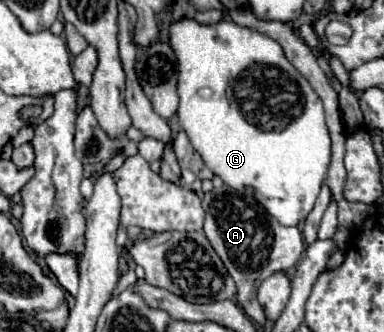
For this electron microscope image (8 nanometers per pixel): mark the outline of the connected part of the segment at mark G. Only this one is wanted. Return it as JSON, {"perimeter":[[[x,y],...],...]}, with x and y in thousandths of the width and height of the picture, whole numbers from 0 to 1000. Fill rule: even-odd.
{"perimeter":[[[474,54],[443,78],[443,139],[469,193],[464,367],[536,500],[599,566],[661,590],[734,681],[792,669],[818,627],[859,494],[859,410],[839,307],[797,235],[745,181],[724,127],[604,60],[526,78]]]}

